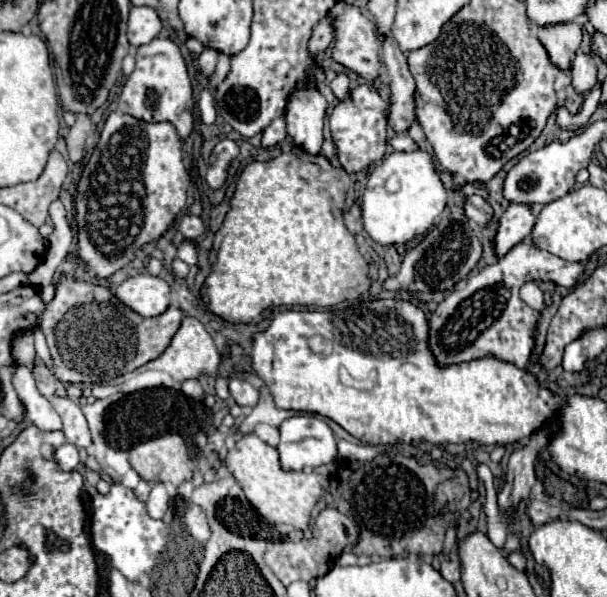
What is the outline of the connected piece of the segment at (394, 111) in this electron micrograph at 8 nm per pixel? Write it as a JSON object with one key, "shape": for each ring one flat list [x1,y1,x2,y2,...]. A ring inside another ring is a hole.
{"shape":[[381,37,381,59,387,67,383,77,389,85,389,125,395,133,407,133,415,121,415,79,409,73,407,57,391,37]]}

